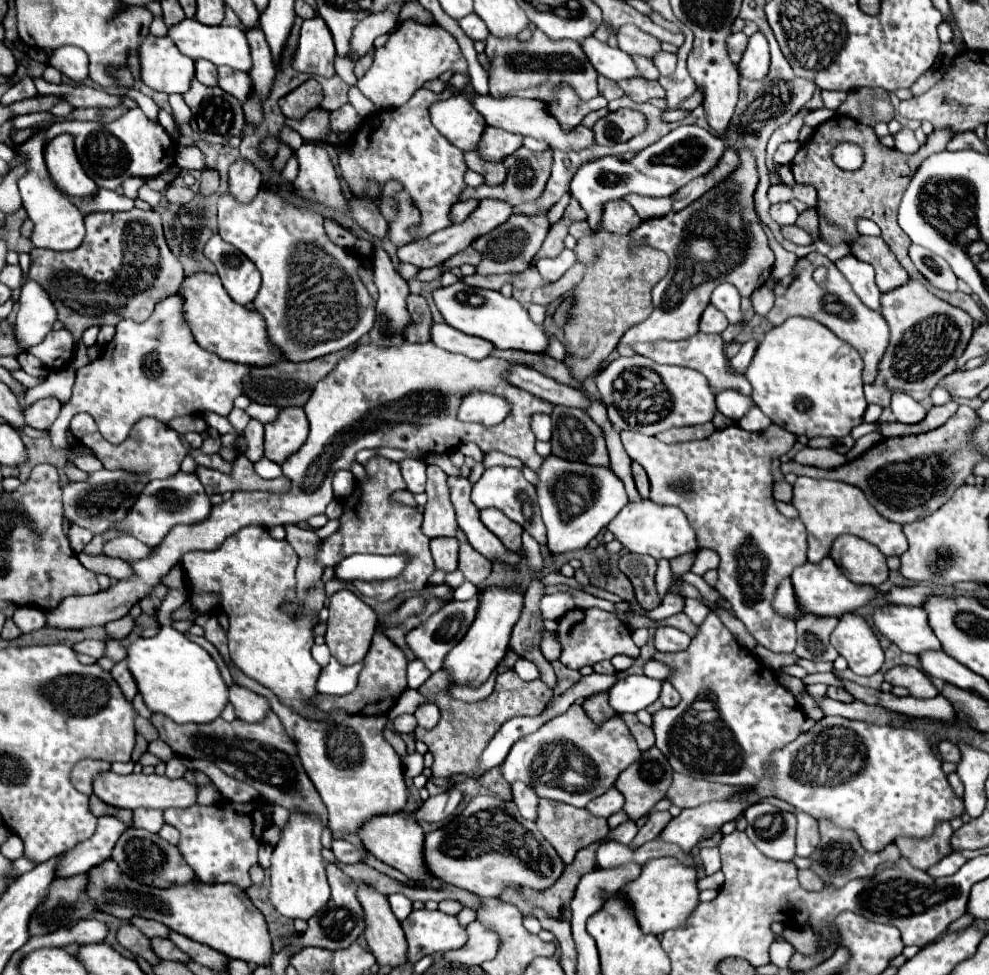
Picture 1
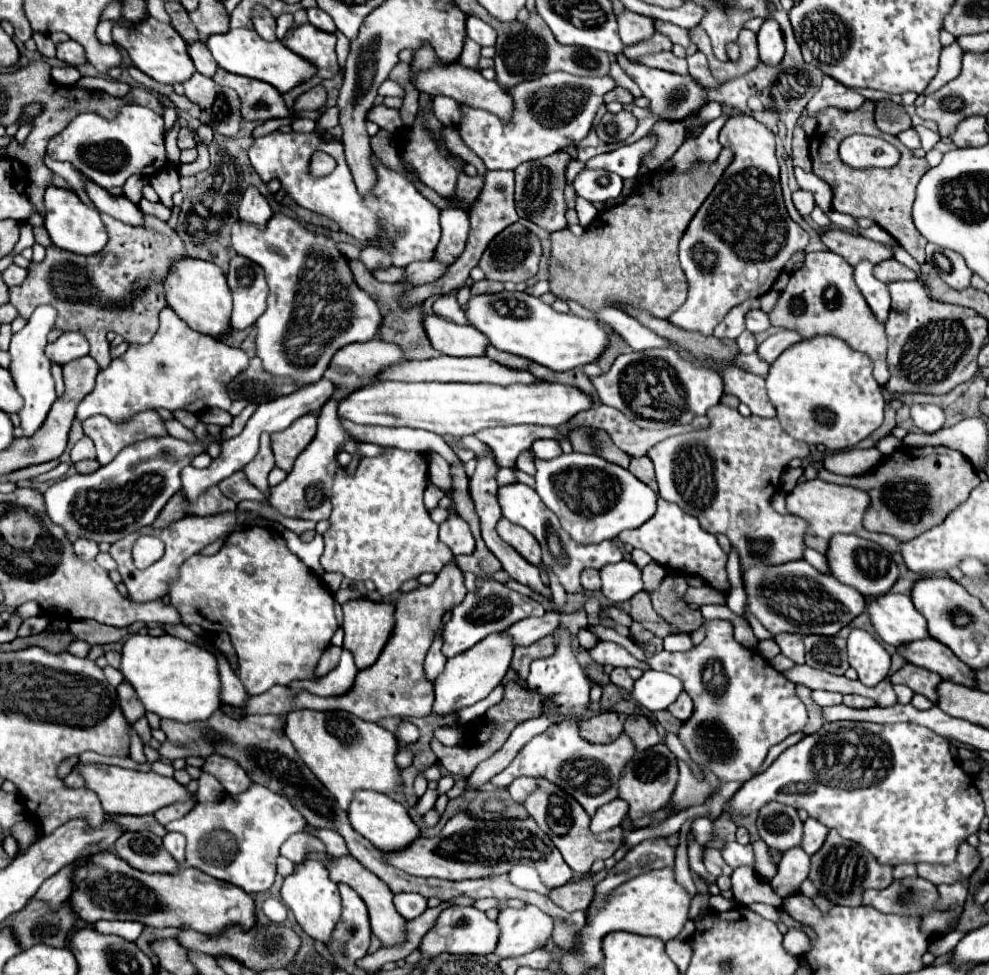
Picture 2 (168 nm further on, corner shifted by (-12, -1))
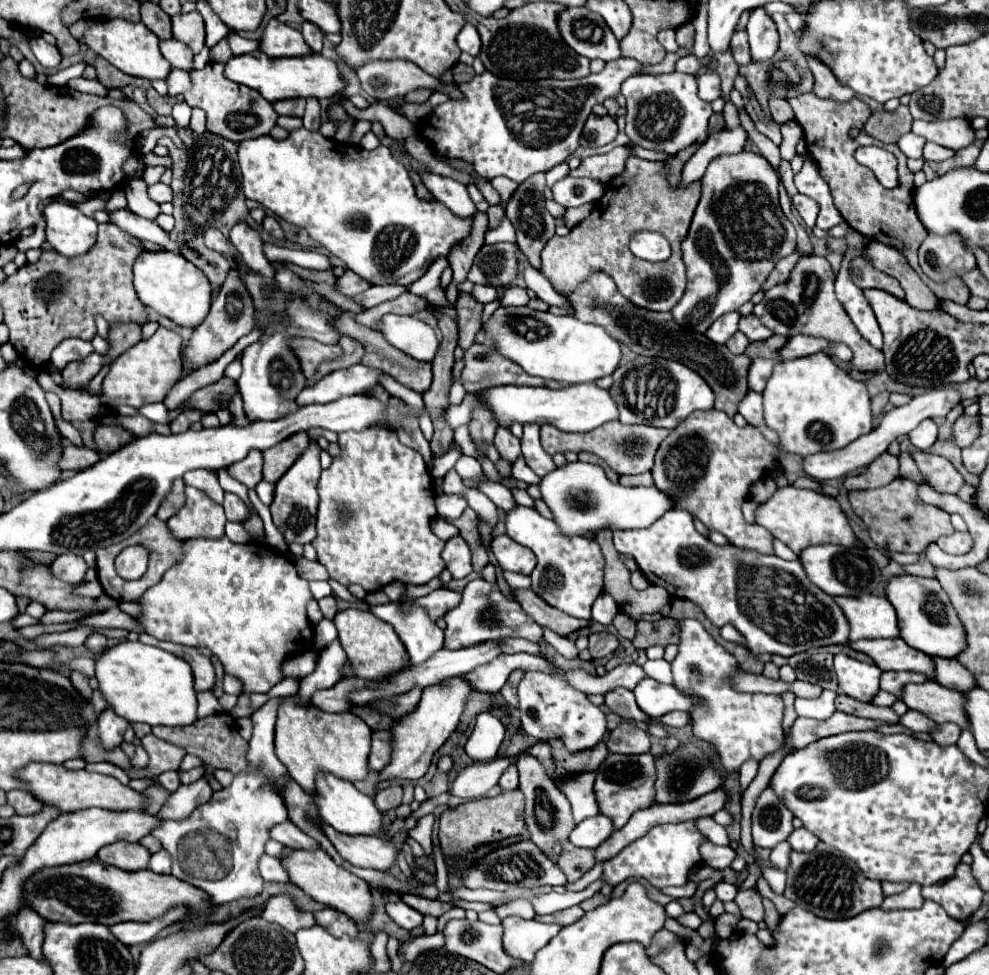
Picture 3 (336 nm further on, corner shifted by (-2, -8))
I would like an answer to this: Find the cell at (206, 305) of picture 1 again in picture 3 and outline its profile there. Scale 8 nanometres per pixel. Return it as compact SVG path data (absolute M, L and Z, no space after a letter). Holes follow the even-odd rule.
M144 249L134 263L134 287L138 299L146 307L152 307L160 315L184 327L198 327L210 311L210 299L212 299L210 281L188 259L170 251Z

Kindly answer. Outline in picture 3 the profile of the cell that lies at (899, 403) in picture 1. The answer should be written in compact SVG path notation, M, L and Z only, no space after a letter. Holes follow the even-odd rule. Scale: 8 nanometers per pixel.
M932 419L922 421L912 433L910 433L910 443L922 451L926 451L930 445L934 445L934 441L938 439L938 427Z

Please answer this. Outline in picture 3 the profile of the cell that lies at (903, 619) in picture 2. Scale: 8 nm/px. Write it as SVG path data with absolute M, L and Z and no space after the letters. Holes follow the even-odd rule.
M872 593L864 597L834 597L850 625L850 641L898 637L898 619L886 597Z

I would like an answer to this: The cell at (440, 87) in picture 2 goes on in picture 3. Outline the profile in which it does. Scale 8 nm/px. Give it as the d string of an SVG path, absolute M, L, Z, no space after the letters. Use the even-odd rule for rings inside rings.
M366 61L362 67L356 69L356 75L362 83L362 89L374 99L392 99L404 97L408 91L418 87L432 87L434 91L444 91L450 99L460 99L462 93L458 91L456 83L444 85L436 77L424 73L418 65L410 61Z

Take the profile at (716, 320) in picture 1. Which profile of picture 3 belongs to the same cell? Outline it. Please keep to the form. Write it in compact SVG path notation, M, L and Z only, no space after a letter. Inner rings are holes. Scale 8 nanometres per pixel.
M736 311L718 317L718 319L708 327L706 337L710 337L710 341L714 341L714 343L726 343L726 341L738 331L738 319L740 319L740 315L738 315Z

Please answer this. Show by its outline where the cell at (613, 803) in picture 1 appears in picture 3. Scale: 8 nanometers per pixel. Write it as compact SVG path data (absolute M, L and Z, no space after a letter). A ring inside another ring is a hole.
M596 815L596 817L584 819L580 825L576 825L574 831L570 833L570 841L576 847L596 849L612 835L612 831L614 831L612 819L608 819L606 815Z

